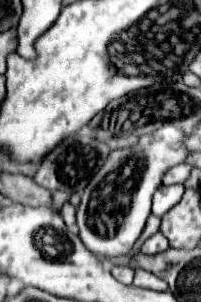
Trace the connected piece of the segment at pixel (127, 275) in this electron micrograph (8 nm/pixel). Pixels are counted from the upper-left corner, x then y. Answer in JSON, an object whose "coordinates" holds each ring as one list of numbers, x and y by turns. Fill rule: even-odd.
{"coordinates":[[115,265,115,267,111,269,111,273,113,273,113,277,115,277,117,281,121,281,121,283,125,283,125,285,131,285,131,281,133,281,133,269,131,269,131,267,119,267,119,265]]}

